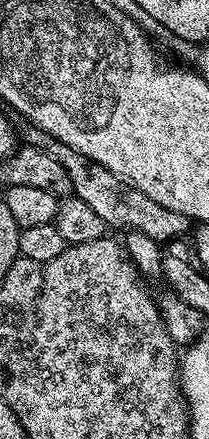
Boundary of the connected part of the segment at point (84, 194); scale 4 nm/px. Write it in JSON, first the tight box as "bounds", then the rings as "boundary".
{"bounds":[26,128,190,244],"boundary":[[[35,128],[29,131],[26,138],[27,145],[42,146],[46,152],[50,152],[50,156],[58,160],[58,164],[62,164],[62,168],[66,168],[66,176],[70,176],[75,197],[86,200],[86,205],[98,216],[102,216],[105,227],[112,229],[113,226],[114,229],[120,230],[119,232],[129,230],[144,232],[146,236],[161,244],[167,244],[187,235],[184,233],[187,232],[188,226],[190,230],[190,220],[186,216],[178,212],[170,212],[162,208],[162,204],[154,204],[154,200],[150,200],[146,192],[138,192],[138,188],[134,188],[129,182],[123,182],[121,178],[114,176],[114,172],[89,162],[56,138],[49,138],[47,134]]]}

